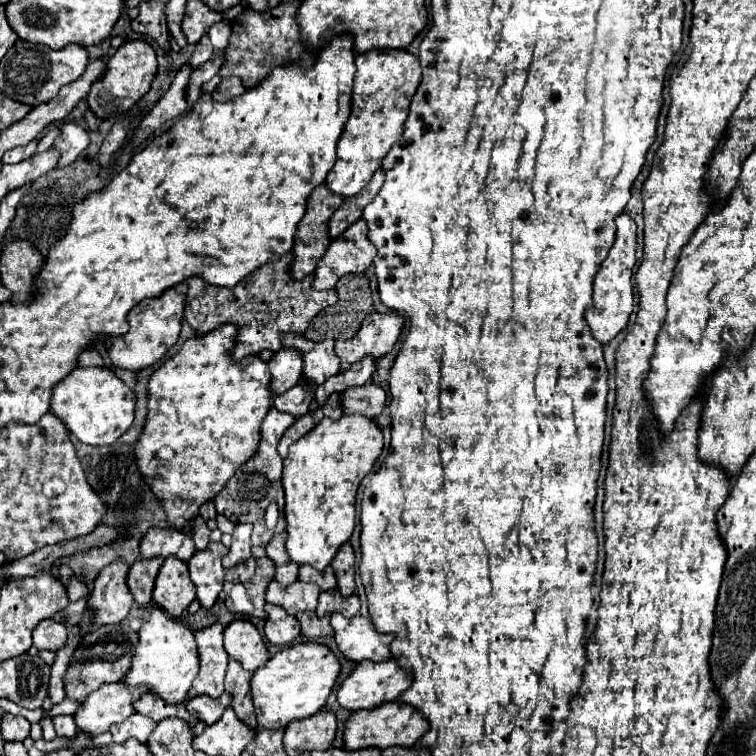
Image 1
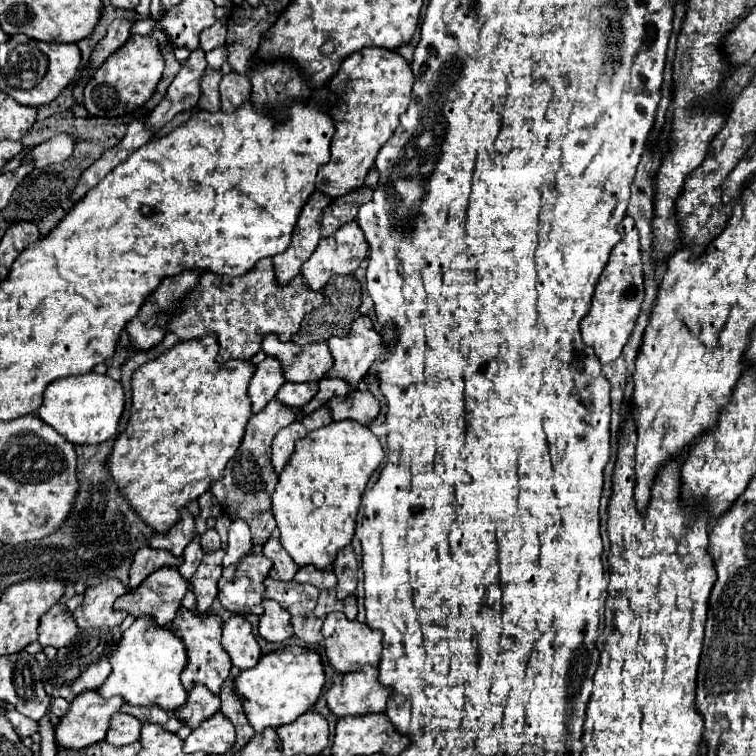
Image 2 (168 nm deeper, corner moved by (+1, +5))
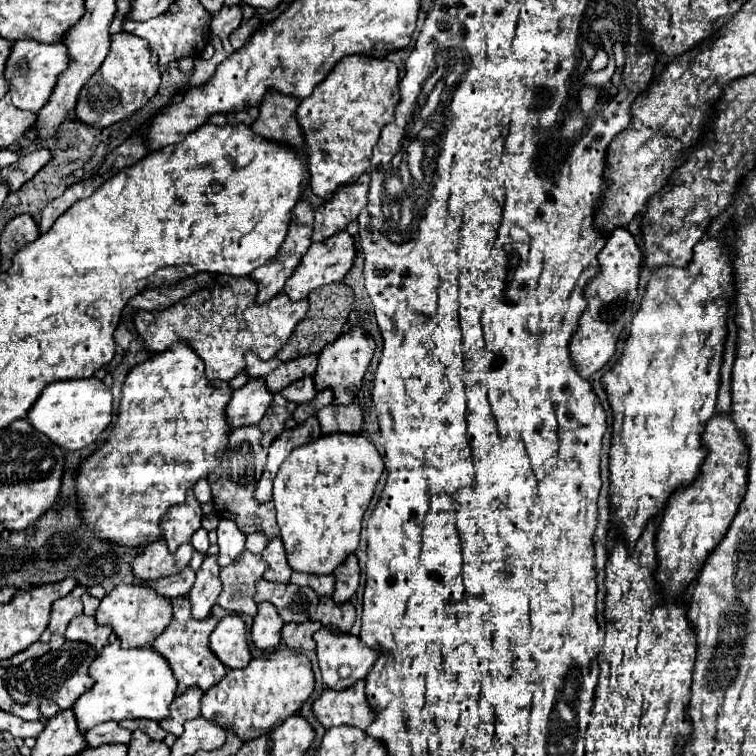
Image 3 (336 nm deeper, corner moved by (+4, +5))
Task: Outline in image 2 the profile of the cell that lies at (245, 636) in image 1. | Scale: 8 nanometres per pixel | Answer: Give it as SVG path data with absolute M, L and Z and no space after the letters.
M234 615L224 623L222 647L230 655L232 665L240 667L240 669L254 667L262 655L260 645L256 641L256 637L252 635L250 623L240 615Z

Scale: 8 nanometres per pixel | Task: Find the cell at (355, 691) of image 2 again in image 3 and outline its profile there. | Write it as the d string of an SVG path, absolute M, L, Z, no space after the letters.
M357 681L355 685L351 685L351 689L343 691L325 689L321 697L313 701L311 709L325 729L349 725L365 731L375 717L365 699L365 681Z

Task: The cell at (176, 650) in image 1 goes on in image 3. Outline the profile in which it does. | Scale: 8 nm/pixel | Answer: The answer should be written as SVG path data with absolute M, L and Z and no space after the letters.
M109 643L99 657L89 667L91 679L95 685L85 691L75 705L71 707L81 733L87 733L97 723L103 721L121 721L121 719L153 719L161 721L169 713L169 705L175 697L177 681L167 667L167 661L155 653L151 647L147 649L121 649L121 643Z

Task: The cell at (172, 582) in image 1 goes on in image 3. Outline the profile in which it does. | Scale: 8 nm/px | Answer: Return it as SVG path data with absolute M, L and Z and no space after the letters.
M119 585L115 587L109 595L103 597L101 605L95 611L95 621L99 625L109 625L117 639L121 641L123 649L135 649L135 647L145 647L155 637L163 633L163 629L169 625L173 617L171 601L157 595L153 589L145 585Z

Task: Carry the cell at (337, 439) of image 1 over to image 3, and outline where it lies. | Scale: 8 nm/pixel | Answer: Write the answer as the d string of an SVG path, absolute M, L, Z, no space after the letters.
M331 433L297 447L273 481L277 523L293 571L331 575L359 545L361 521L383 473L383 459L363 435Z

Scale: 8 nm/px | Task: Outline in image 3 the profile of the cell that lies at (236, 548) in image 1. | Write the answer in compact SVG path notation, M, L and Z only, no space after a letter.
M221 519L219 527L217 527L217 545L219 545L219 559L217 563L221 567L227 567L235 561L235 557L239 557L239 553L243 553L245 549L245 535L243 531L235 525L235 521L227 521Z

